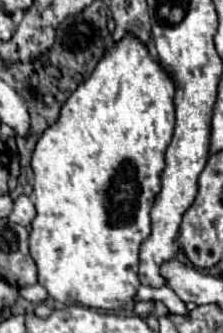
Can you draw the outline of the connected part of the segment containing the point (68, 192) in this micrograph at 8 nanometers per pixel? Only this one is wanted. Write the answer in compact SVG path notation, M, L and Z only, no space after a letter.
M134 36L122 38L118 44L112 46L112 50L98 62L90 78L80 84L72 96L66 100L66 104L60 108L58 120L44 130L40 136L34 154L32 154L32 170L34 170L34 206L36 206L36 218L32 220L30 230L30 254L38 268L38 282L48 290L48 296L52 300L58 300L62 304L78 304L86 308L98 308L106 312L132 312L136 304L136 292L142 286L138 278L138 262L140 262L140 246L152 232L152 218L150 210L154 206L156 194L160 192L162 184L162 170L164 170L164 148L168 148L168 140L172 140L174 130L174 108L172 108L172 96L174 96L174 84L172 78L160 68L158 62L152 60L150 50L140 44Z

